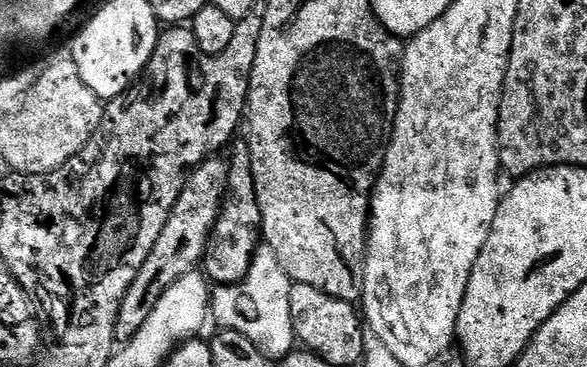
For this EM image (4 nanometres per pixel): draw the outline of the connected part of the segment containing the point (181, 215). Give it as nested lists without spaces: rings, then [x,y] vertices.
[[[213,155],[189,173],[186,187],[182,187],[182,195],[178,195],[178,203],[174,203],[170,219],[166,219],[166,227],[162,227],[162,235],[158,235],[158,243],[154,243],[154,251],[146,255],[142,271],[134,275],[134,281],[120,303],[116,319],[117,342],[127,343],[134,335],[138,335],[138,331],[142,331],[142,323],[146,323],[150,317],[154,303],[158,303],[168,286],[184,273],[193,272],[203,262],[204,248],[220,214],[224,188],[228,186],[228,163],[220,159]]]

